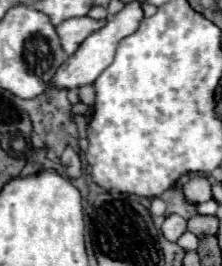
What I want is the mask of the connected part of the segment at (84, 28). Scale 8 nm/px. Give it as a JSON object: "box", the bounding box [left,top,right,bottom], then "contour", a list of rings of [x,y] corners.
{"box":[56,16,106,56],"contour":[[[82,16],[82,18],[64,20],[60,26],[56,26],[56,32],[60,36],[60,46],[62,46],[64,54],[72,56],[76,52],[76,48],[84,42],[84,38],[88,38],[88,34],[92,34],[100,26],[104,26],[104,22],[106,20],[92,20],[88,16]]]}

